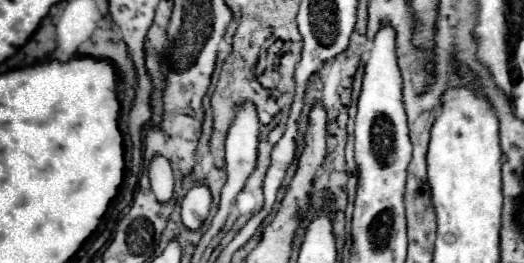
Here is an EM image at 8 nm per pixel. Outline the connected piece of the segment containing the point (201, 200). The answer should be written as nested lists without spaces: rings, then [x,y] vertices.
[[[195,182],[193,188],[181,200],[181,218],[189,230],[197,230],[207,218],[211,208],[211,192],[207,184]]]

